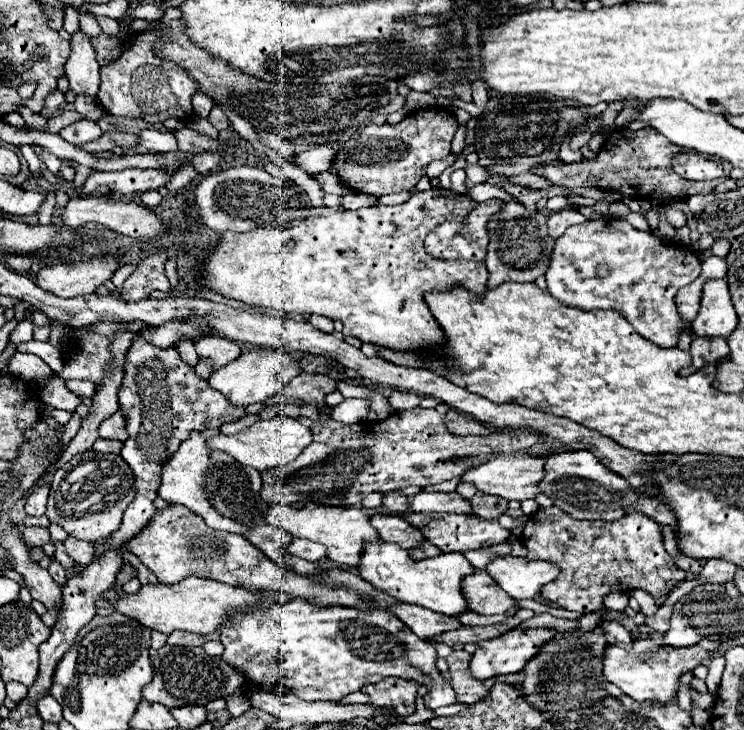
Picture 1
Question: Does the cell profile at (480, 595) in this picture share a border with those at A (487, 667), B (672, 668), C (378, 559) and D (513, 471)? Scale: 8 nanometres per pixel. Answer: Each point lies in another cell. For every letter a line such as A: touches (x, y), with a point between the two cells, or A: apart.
A: apart
B: apart
C: touches (461, 590)
D: apart

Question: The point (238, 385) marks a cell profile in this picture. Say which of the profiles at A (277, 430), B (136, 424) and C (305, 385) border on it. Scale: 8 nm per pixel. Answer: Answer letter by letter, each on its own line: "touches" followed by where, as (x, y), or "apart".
A: apart
B: touches (224, 395)
C: touches (290, 381)

